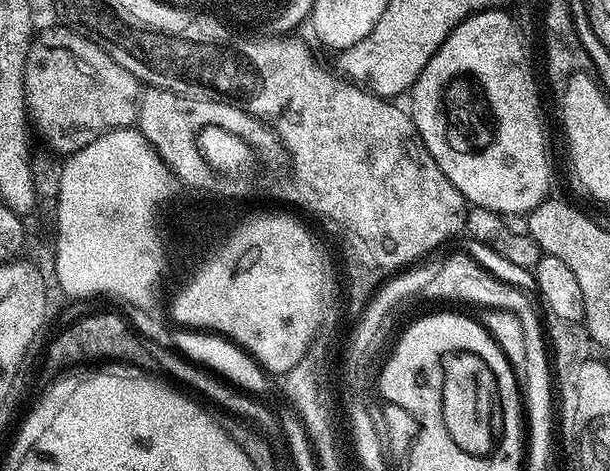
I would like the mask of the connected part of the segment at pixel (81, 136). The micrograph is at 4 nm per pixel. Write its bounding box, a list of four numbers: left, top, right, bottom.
[24,26,140,156]

